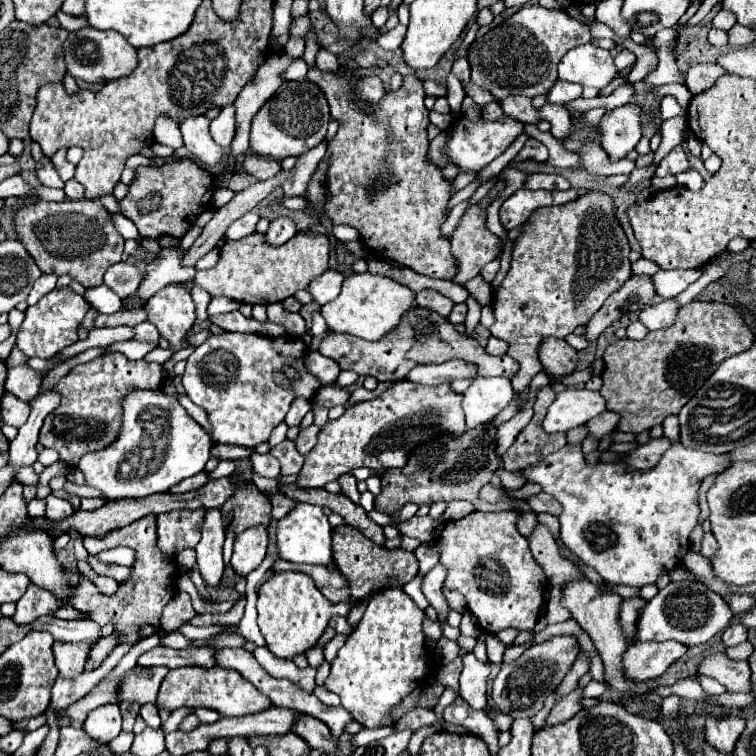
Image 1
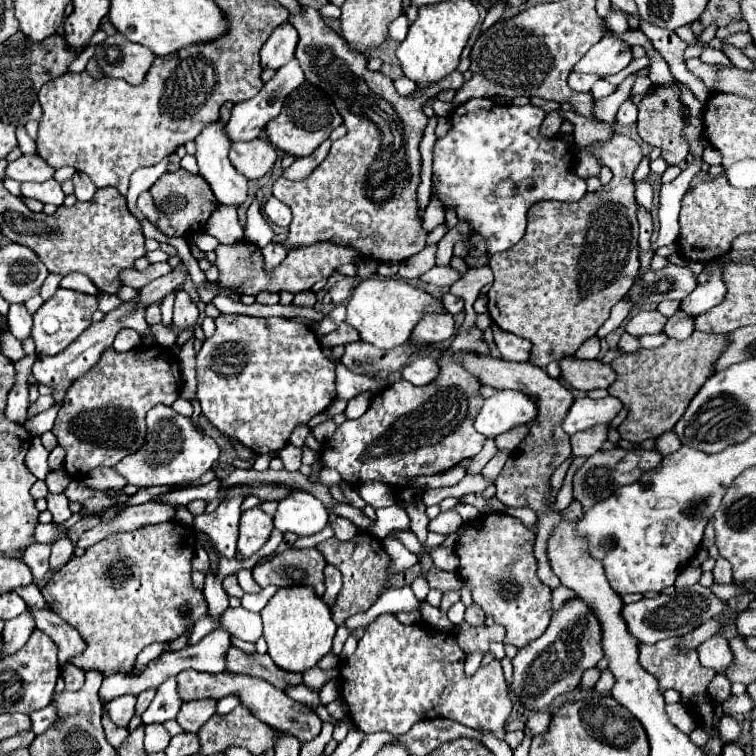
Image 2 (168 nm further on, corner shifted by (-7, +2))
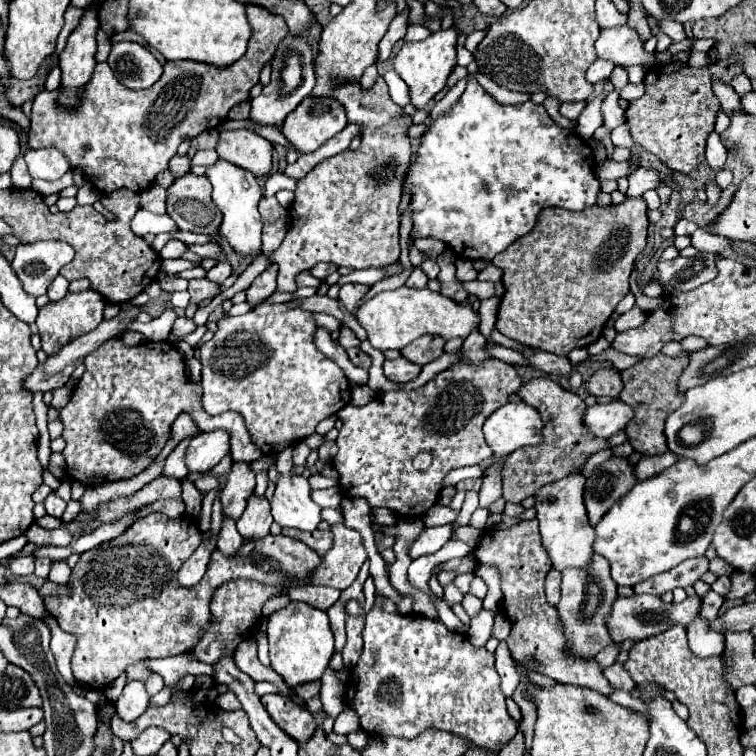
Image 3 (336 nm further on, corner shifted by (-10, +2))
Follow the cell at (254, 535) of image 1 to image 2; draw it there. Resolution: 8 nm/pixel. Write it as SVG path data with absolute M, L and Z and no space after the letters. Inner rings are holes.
M252 508L242 514L240 518L240 538L238 538L238 552L242 558L254 556L270 538L274 530L272 518L264 514L260 508Z

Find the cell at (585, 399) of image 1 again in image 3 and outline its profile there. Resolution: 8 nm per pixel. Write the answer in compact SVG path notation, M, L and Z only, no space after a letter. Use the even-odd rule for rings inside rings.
M621 400L595 404L585 410L585 426L599 438L611 438L619 430L625 430L633 418L633 408Z

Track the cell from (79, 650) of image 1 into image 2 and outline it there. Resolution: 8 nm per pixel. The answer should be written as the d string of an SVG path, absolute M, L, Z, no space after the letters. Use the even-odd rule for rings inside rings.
M30 608L36 628L46 632L58 646L58 662L66 664L72 656L78 656L84 652L84 640L82 636L60 616L56 616L52 610L36 610Z

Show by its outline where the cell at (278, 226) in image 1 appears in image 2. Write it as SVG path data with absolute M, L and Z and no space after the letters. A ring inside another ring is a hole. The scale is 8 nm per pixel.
M270 242L268 246L264 246L264 248L262 248L262 254L264 254L264 260L266 260L266 268L272 270L274 266L278 266L278 264L284 260L286 252L288 252L288 250L284 248L282 242Z

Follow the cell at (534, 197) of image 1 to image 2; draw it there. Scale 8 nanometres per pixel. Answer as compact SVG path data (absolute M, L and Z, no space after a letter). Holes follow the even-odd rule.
M470 98L452 114L452 128L446 136L436 140L434 146L434 176L438 180L436 192L446 208L454 206L458 218L466 220L476 232L488 240L488 254L504 252L514 246L526 230L526 214L534 202L560 200L576 202L586 194L586 182L574 174L572 146L560 138L542 138L538 128L546 112L532 104L526 106L500 106L490 98ZM570 170L570 176L562 172Z

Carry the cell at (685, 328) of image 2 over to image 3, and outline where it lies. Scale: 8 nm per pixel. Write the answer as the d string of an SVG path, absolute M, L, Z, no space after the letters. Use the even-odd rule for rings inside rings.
M689 336L689 338L685 338L681 344L683 344L683 348L685 348L687 352L699 352L699 350L703 350L703 348L709 346L703 338L697 338L697 336Z

